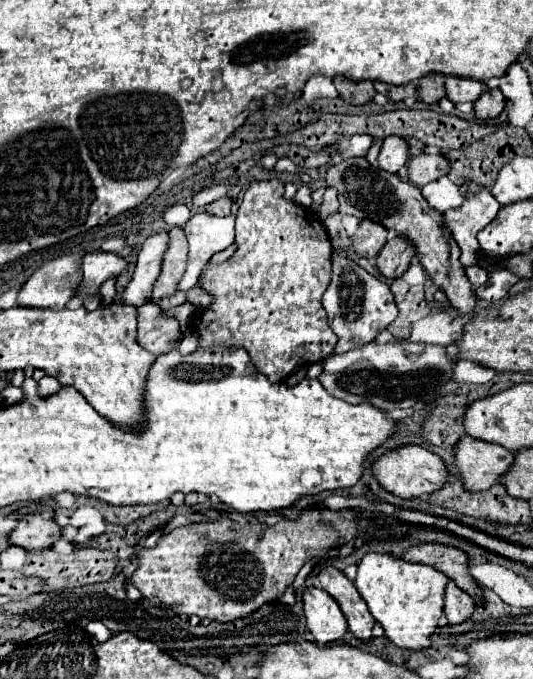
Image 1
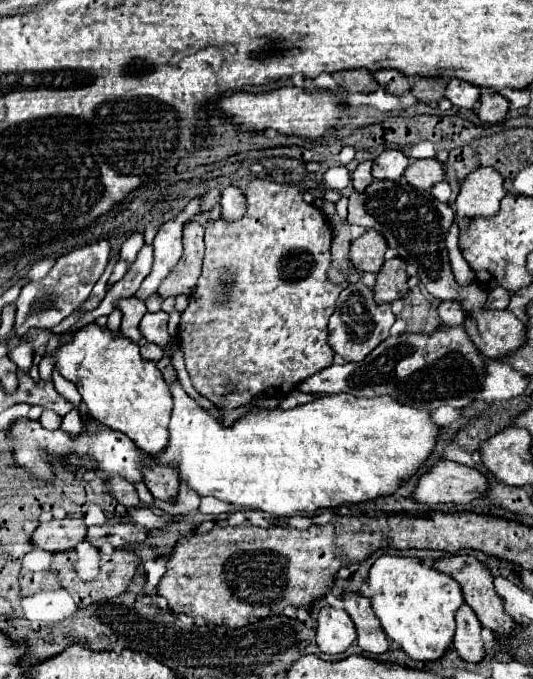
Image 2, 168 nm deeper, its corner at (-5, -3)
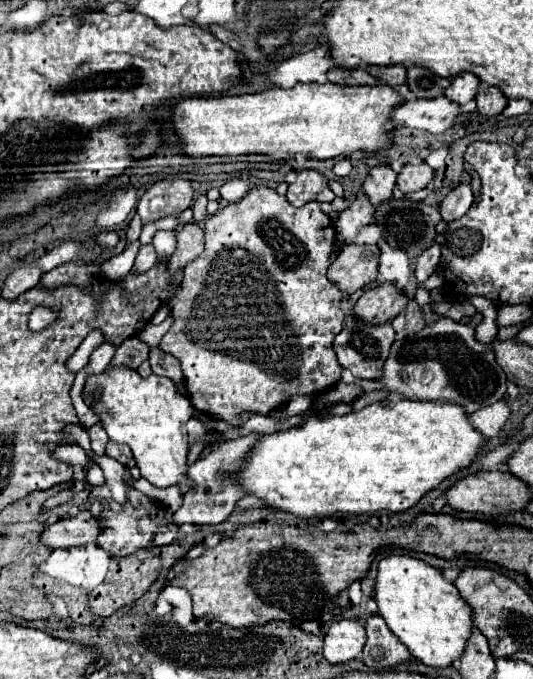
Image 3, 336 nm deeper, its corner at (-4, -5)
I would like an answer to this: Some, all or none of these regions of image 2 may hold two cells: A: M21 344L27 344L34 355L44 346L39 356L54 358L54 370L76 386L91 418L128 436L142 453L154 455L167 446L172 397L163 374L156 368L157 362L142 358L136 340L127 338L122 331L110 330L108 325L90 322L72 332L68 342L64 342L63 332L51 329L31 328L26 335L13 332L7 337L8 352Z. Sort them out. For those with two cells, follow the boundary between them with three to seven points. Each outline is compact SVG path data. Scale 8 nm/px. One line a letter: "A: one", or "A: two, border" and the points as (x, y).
A: one

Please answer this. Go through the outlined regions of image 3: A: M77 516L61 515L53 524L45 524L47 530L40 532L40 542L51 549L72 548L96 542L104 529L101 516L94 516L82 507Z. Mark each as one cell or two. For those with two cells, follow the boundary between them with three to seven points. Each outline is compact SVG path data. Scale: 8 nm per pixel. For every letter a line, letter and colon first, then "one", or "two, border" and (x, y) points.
A: one

